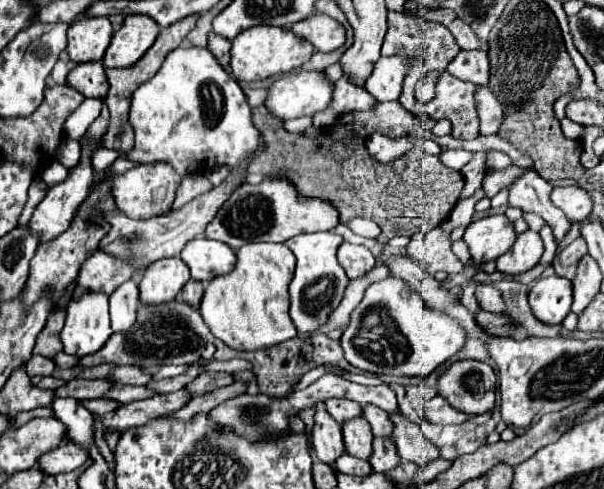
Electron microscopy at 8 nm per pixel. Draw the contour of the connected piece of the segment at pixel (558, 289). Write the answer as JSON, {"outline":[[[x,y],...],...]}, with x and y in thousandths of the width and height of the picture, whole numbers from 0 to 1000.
{"outline":[[[930,564],[894,569],[877,601],[877,630],[897,658],[927,663],[947,626],[947,577]]]}

